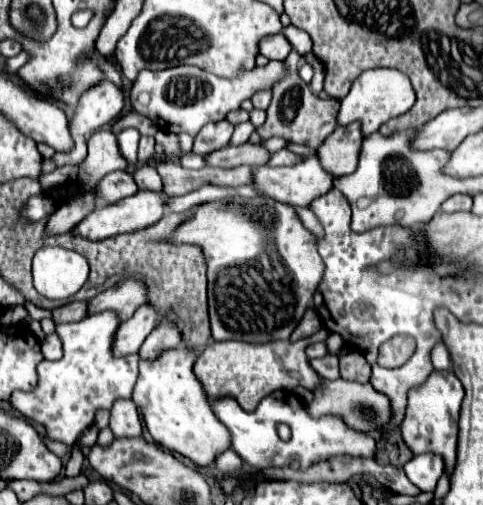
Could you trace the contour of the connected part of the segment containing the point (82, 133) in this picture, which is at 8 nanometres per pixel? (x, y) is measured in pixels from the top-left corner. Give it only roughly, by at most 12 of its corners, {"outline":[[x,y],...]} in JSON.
{"outline":[[102,80],[80,96],[70,120],[74,148],[54,154],[58,166],[82,164],[92,132],[112,124],[124,94]]}

